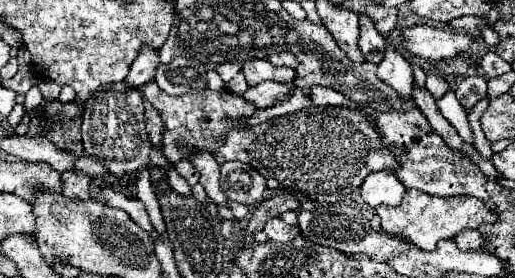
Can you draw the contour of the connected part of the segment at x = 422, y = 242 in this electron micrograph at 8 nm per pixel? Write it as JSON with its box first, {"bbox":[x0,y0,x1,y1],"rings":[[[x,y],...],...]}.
{"bbox":[376,190,498,250],"rings":[[[406,190],[400,206],[378,206],[376,214],[382,218],[382,230],[406,238],[422,250],[434,250],[438,240],[454,238],[462,228],[478,228],[482,222],[494,222],[498,216],[486,208],[486,204],[472,196],[438,198],[420,190]]]}

